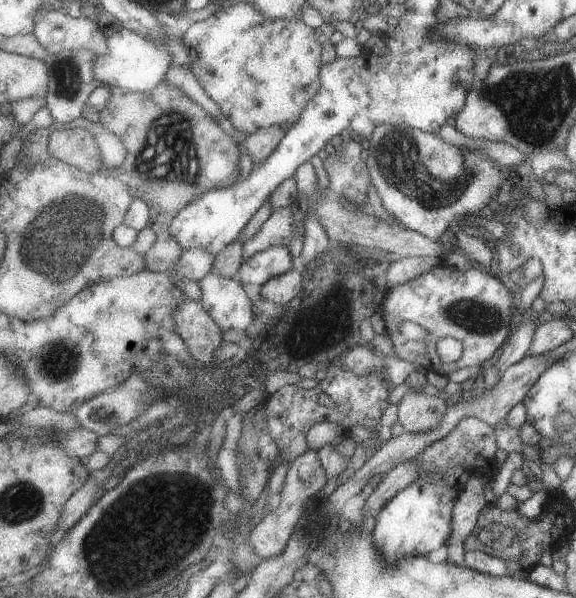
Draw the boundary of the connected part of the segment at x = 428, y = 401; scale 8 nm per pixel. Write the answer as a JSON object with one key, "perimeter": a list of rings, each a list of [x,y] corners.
{"perimeter":[[[417,390],[408,391],[398,403],[398,422],[404,431],[414,434],[434,430],[448,405],[438,397],[421,394]]]}

